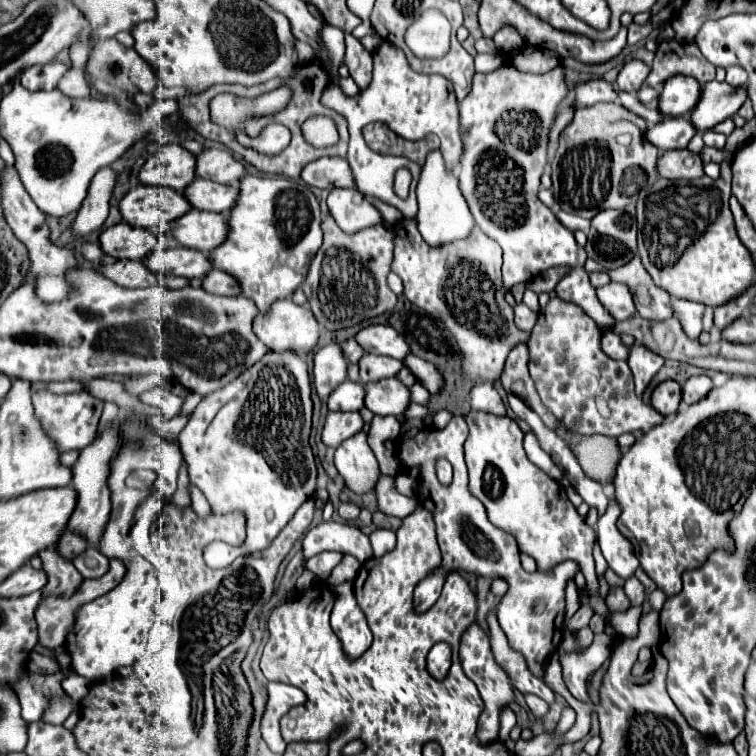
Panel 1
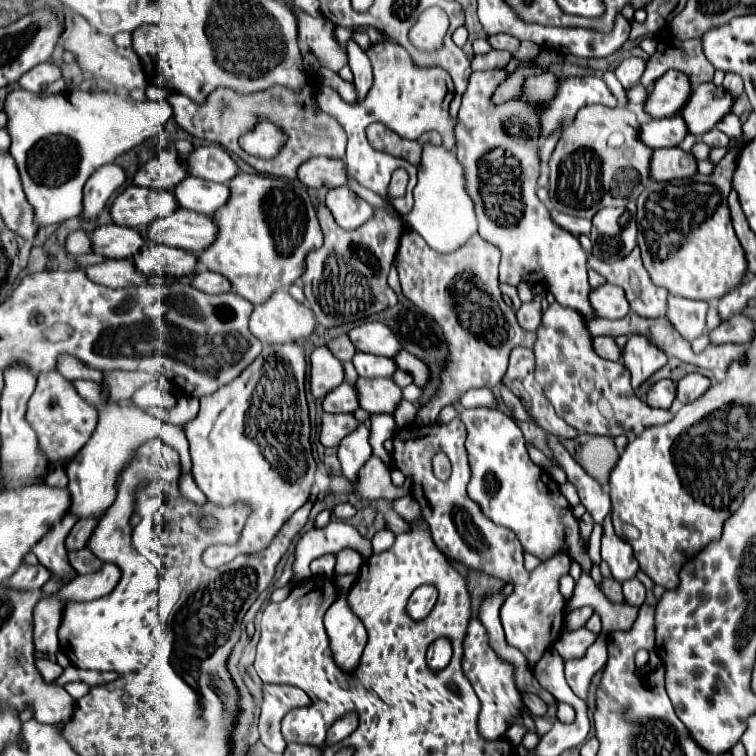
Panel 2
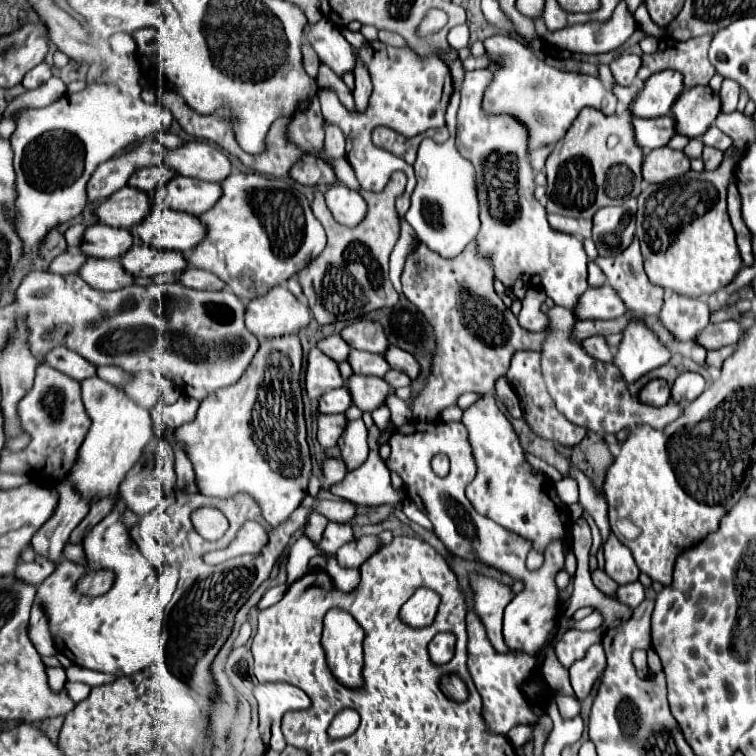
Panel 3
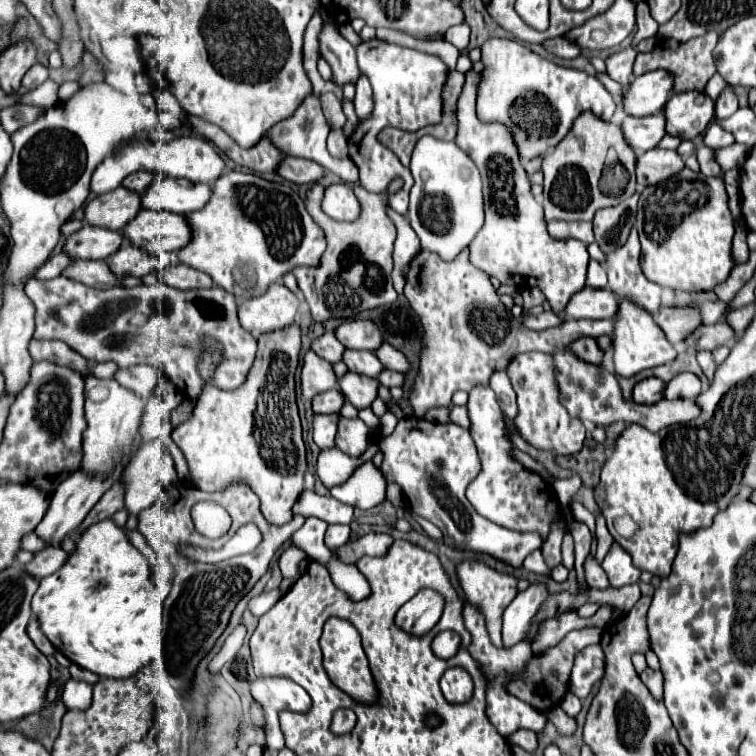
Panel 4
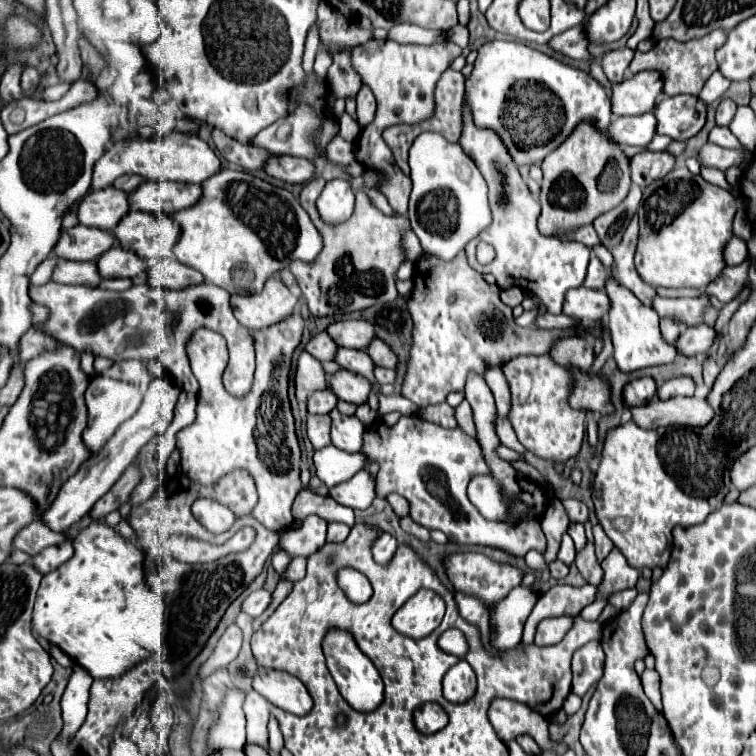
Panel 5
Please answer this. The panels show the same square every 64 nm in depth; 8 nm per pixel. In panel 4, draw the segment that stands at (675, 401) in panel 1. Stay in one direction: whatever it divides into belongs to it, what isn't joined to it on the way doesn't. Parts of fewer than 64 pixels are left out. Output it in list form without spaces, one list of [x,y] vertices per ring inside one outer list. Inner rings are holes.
[[[646,378],[634,386],[634,402],[638,404],[656,404],[664,398],[666,384],[660,378]]]

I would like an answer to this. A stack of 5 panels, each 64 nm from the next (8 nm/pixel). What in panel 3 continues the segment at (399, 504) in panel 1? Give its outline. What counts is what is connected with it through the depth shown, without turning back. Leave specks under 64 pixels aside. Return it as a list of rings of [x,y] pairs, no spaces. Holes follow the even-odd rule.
[[[404,500],[402,502],[402,512],[412,520],[412,522],[416,522],[416,524],[420,524],[422,528],[426,528],[426,530],[432,530],[432,524],[430,524],[430,520],[416,508],[416,504],[412,502],[412,500]]]

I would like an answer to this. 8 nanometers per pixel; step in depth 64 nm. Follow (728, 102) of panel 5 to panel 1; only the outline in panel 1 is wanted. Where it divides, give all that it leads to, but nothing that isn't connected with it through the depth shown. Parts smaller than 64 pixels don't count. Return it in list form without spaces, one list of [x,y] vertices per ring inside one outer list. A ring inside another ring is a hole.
[[[740,66],[726,68],[726,82],[728,84],[742,86],[742,84],[746,84],[746,80],[748,80],[748,72],[744,72],[744,68],[740,68]]]

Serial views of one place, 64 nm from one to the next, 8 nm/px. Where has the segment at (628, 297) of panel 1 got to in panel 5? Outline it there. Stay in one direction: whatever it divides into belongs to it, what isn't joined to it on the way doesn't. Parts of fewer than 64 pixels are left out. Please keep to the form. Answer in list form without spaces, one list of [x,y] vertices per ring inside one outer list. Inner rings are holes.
[[[576,288],[566,294],[564,300],[564,314],[584,322],[602,320],[608,314],[610,300],[606,290],[590,290],[590,288]]]

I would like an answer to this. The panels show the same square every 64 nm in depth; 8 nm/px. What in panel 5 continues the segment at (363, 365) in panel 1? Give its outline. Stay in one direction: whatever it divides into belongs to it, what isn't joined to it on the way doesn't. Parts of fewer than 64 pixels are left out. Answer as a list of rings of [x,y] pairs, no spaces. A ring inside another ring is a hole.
[[[340,348],[336,354],[336,362],[350,372],[356,372],[360,376],[366,376],[370,382],[374,382],[374,368],[376,364],[364,350],[350,350],[350,348]]]

